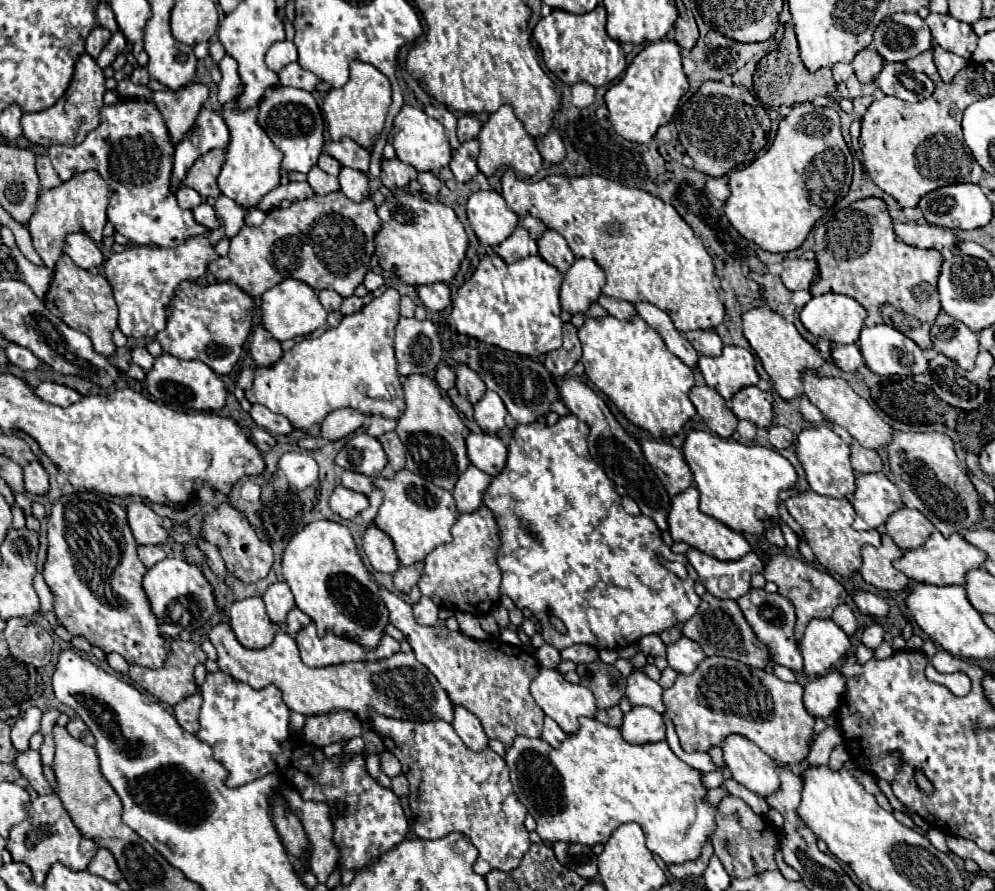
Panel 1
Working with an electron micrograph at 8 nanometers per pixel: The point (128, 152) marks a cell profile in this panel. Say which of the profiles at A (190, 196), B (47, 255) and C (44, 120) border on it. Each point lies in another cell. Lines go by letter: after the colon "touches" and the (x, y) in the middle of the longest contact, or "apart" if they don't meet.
A: touches (181, 206)
B: touches (103, 180)
C: touches (85, 135)

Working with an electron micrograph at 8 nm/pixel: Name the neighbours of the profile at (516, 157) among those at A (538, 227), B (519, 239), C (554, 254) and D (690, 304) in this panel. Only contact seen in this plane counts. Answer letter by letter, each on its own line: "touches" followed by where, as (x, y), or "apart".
A: apart
B: apart
C: apart
D: touches (516, 174)

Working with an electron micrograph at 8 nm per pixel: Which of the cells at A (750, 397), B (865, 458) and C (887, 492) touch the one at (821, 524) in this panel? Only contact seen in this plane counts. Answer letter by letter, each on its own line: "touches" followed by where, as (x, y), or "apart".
A: apart
B: apart
C: touches (854, 517)

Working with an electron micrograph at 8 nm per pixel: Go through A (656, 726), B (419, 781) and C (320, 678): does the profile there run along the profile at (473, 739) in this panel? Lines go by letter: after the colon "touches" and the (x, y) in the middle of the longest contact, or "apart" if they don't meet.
A: apart
B: touches (463, 741)
C: touches (453, 714)

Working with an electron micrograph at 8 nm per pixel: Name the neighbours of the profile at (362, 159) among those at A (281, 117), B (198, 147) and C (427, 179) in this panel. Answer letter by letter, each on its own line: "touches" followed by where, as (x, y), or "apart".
A: touches (323, 145)
B: apart
C: apart

